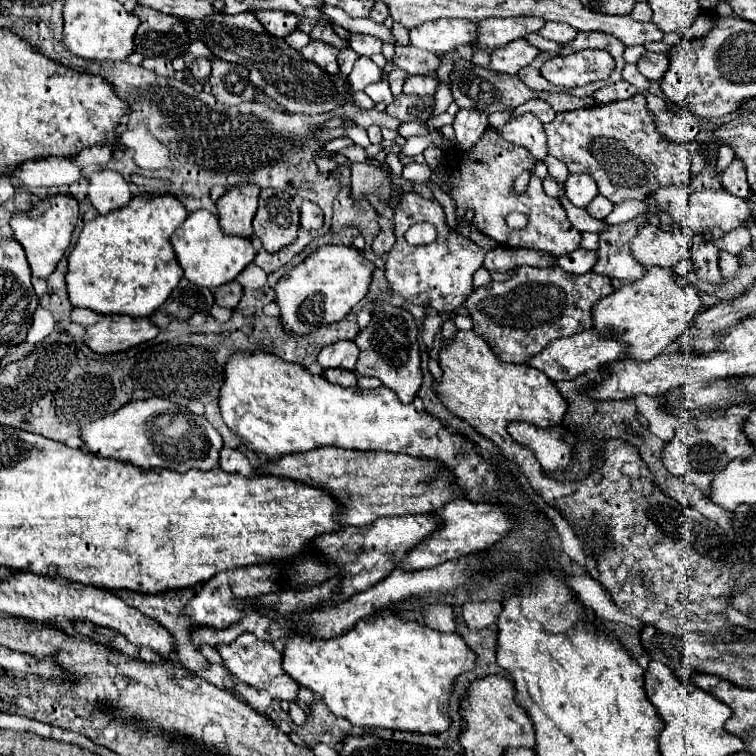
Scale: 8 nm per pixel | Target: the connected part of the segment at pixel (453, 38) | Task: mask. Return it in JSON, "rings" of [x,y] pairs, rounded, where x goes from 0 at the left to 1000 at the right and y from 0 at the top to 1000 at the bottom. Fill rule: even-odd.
{"rings":[[[581,24],[581,26],[544,37],[541,48],[544,48],[546,61],[575,69],[575,71],[586,71],[586,69],[602,66],[607,58],[626,61],[628,29]]]}

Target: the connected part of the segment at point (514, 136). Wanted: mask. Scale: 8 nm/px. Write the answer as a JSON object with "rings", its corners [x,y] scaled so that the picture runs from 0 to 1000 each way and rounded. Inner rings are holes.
{"rings":[[[702,148],[689,151],[673,164],[668,164],[663,169],[663,180],[671,185],[679,185],[679,190],[697,196],[710,212],[721,212],[724,206],[724,196],[721,196],[724,183],[721,183],[718,161]]]}

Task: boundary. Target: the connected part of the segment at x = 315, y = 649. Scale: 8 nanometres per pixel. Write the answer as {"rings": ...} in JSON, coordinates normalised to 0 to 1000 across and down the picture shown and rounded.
{"rings":[[[499,810],[493,815],[483,815],[478,817],[462,836],[451,839],[451,841],[443,841],[443,844],[435,844],[435,847],[419,847],[414,841],[401,841],[401,839],[388,839],[377,857],[374,857],[374,886],[390,899],[396,902],[398,907],[409,910],[419,923],[425,923],[430,929],[430,934],[435,937],[438,944],[448,947],[448,950],[456,950],[462,952],[467,960],[480,960],[480,963],[517,963],[517,966],[538,966],[538,968],[554,968],[554,971],[581,971],[586,966],[594,963],[594,950],[591,950],[591,929],[594,929],[594,921],[597,921],[597,910],[599,910],[599,902],[607,892],[618,889],[618,884],[623,884],[623,860],[615,854],[612,844],[604,839],[604,836],[597,836],[597,839],[589,839],[589,836],[578,836],[578,833],[570,833],[565,831],[562,825],[554,825],[554,823],[546,823],[546,820],[530,820],[525,812],[507,812],[507,810]]]}

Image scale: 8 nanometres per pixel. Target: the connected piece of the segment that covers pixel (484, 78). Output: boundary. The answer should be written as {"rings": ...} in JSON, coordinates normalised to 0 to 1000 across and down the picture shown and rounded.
{"rings":[[[602,79],[599,85],[599,93],[594,98],[597,103],[597,122],[599,122],[599,132],[607,143],[623,143],[623,146],[636,146],[636,148],[657,148],[657,146],[665,146],[665,143],[673,143],[673,140],[689,140],[694,138],[697,132],[702,130],[716,130],[721,135],[726,135],[731,140],[734,148],[750,148],[750,146],[763,146],[763,143],[771,143],[771,140],[787,140],[784,130],[763,130],[763,127],[755,127],[753,122],[742,122],[742,124],[726,124],[726,122],[708,122],[708,119],[700,119],[684,101],[673,101],[673,98],[663,98],[663,95],[652,95],[652,93],[644,93],[639,87],[631,87],[626,85],[623,79]]]}

